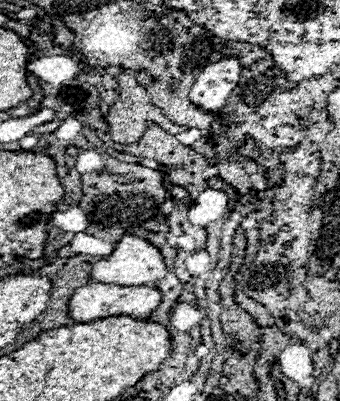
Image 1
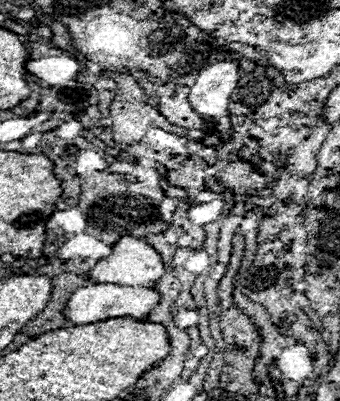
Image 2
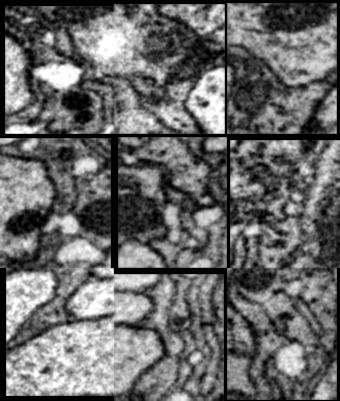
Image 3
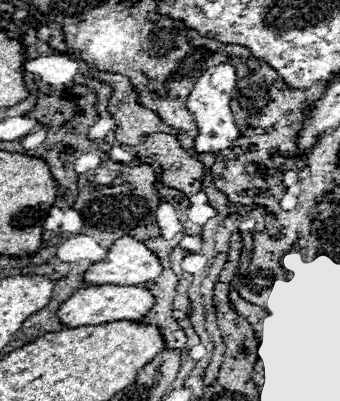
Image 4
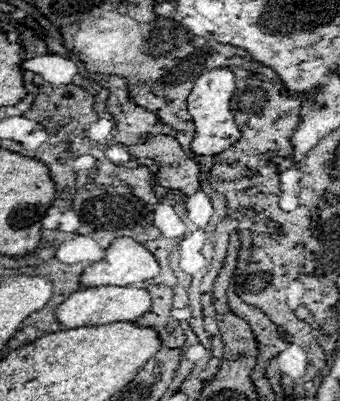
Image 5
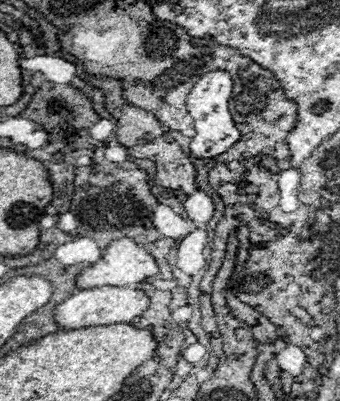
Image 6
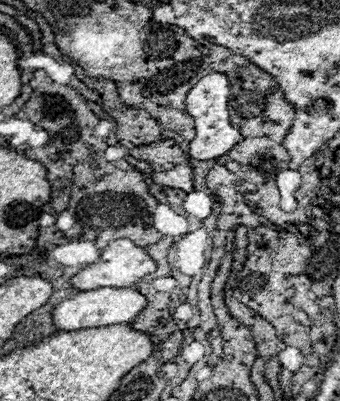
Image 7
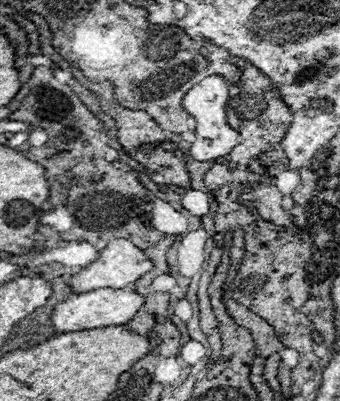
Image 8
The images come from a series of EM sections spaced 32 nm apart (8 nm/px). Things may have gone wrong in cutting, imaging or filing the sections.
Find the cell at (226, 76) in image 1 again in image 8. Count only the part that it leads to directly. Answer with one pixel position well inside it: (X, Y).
(207, 101)

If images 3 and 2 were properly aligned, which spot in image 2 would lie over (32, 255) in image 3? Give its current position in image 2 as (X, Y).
(35, 251)

